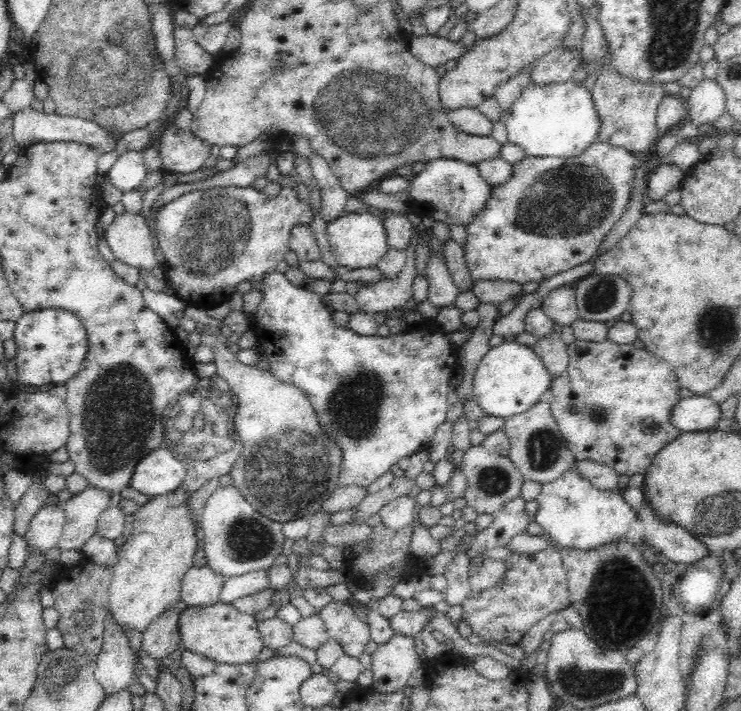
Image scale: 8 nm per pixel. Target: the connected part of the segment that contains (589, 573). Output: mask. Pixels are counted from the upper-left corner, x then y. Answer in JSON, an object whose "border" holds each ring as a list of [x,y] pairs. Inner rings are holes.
{"border":[[[625,539],[590,549],[559,550],[568,573],[570,604],[579,612],[584,632],[604,650],[624,650],[637,646],[662,616],[662,586],[652,566]]]}

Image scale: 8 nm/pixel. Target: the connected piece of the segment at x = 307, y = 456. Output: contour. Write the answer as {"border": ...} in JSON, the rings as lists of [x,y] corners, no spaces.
{"border":[[[202,331],[201,344],[208,345],[215,355],[217,375],[223,378],[235,394],[238,401],[234,418],[234,429],[242,443],[240,456],[231,468],[233,485],[244,498],[262,513],[268,520],[290,522],[298,518],[307,518],[320,510],[320,504],[326,502],[338,488],[338,476],[342,465],[342,449],[320,426],[316,412],[308,395],[294,383],[284,383],[270,371],[255,366],[246,366],[237,356],[225,347],[222,338]]]}

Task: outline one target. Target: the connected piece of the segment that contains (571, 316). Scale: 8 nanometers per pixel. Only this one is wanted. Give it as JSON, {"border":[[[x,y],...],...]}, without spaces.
{"border":[[[565,285],[552,290],[546,296],[541,308],[558,328],[571,325],[579,318],[575,302],[575,288],[572,288],[571,285]]]}

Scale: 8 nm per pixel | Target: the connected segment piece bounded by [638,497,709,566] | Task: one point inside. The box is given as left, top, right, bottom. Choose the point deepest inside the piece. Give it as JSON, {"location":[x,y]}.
{"location":[677,545]}

